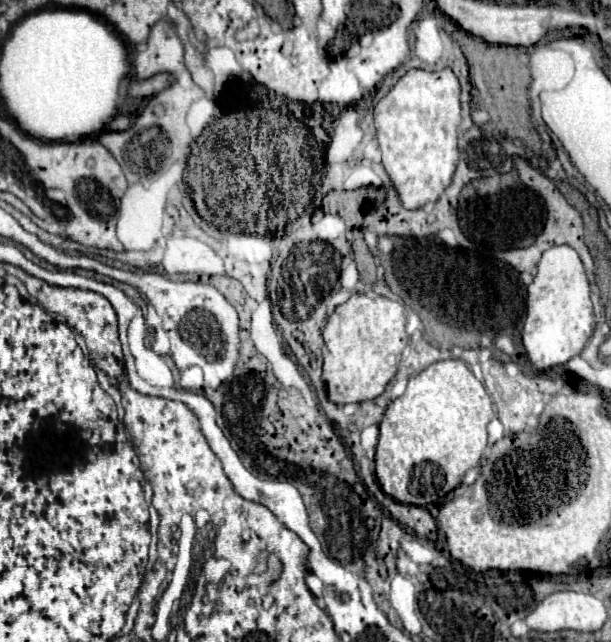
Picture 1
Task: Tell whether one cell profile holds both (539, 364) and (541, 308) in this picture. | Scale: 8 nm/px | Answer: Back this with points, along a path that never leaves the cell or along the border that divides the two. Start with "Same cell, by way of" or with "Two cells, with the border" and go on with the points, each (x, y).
Same cell, by way of (546, 363)

